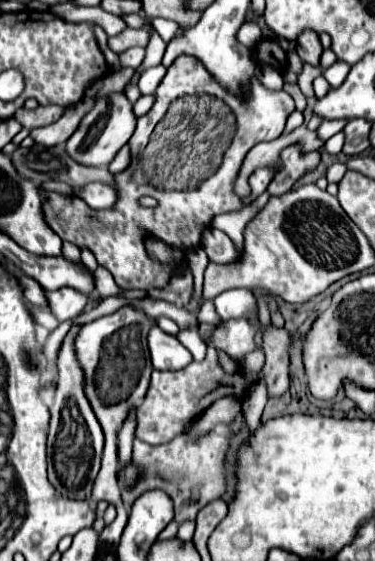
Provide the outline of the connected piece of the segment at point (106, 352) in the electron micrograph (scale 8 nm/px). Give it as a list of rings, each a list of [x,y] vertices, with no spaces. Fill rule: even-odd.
[[[123,307],[113,315],[105,315],[83,325],[73,343],[77,361],[85,373],[85,395],[105,433],[101,471],[93,483],[89,497],[93,505],[97,505],[99,501],[107,501],[119,507],[121,503],[121,489],[115,477],[119,467],[117,433],[121,429],[121,421],[125,421],[125,417],[135,411],[135,407],[145,399],[145,393],[149,389],[153,365],[151,359],[147,359],[147,331],[151,329],[151,325],[153,321],[149,321],[143,313],[131,307]]]

